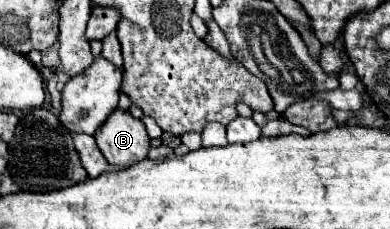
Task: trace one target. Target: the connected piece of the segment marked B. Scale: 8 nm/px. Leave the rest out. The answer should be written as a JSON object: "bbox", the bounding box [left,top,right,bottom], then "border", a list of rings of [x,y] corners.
{"bbox":[94,108,150,166],"border":[[[120,108],[94,132],[94,138],[104,158],[114,166],[132,166],[144,160],[150,150],[144,124]]]}

